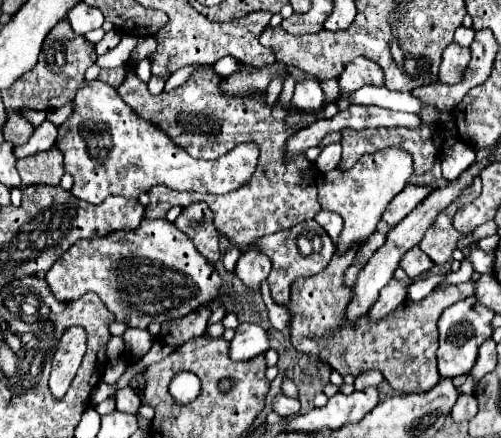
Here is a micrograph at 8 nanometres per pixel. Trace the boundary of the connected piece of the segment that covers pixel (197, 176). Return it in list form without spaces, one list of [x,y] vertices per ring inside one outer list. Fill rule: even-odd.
[[[84,81],[74,97],[74,113],[58,127],[58,139],[56,147],[64,153],[64,169],[74,177],[72,193],[78,199],[84,199],[88,203],[100,203],[110,195],[122,195],[138,199],[142,193],[148,193],[148,189],[156,185],[168,185],[176,191],[196,191],[196,193],[216,193],[224,195],[244,185],[258,163],[258,149],[244,143],[236,145],[228,155],[222,155],[220,159],[206,161],[194,159],[186,153],[186,149],[178,149],[178,145],[164,133],[162,129],[156,129],[150,121],[144,121],[140,115],[136,115],[116,93],[114,87],[108,83],[96,81]],[[216,175],[224,175],[228,179],[216,181]]]

